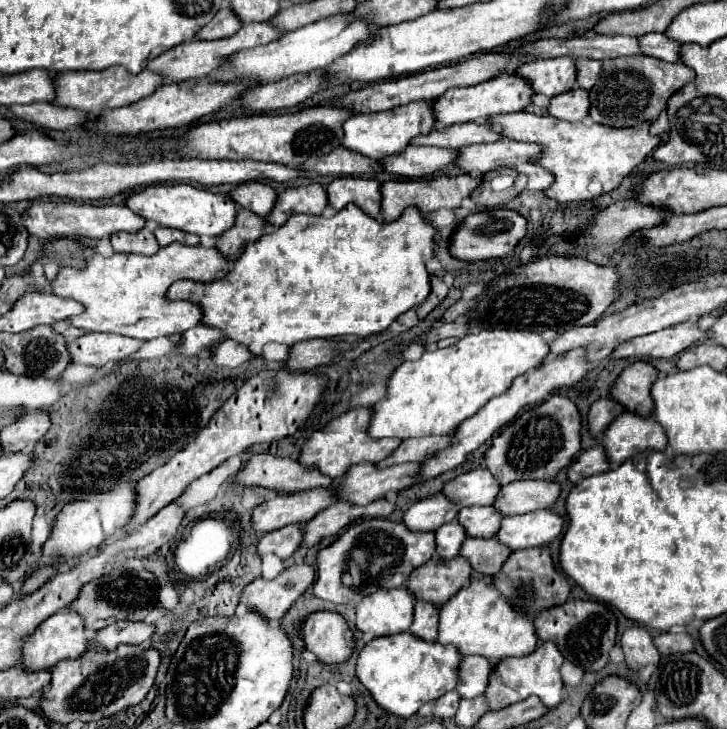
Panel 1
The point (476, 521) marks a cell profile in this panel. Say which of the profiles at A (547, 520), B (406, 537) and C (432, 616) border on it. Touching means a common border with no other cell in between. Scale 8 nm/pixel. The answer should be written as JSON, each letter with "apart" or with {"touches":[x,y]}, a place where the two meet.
{"A":{"touches":[500,525]},"B":"apart","C":"apart"}

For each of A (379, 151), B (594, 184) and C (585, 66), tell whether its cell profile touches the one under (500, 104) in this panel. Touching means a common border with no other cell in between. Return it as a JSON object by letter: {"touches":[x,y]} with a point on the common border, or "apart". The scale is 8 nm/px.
{"A":{"touches":[433,112]},"B":{"touches":[504,113]},"C":"apart"}

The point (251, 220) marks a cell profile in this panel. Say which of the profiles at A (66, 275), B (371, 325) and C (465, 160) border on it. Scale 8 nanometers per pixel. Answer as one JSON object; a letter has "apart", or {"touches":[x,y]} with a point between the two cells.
{"A":{"touches":[222,254]},"B":{"touches":[248,244]},"C":"apart"}

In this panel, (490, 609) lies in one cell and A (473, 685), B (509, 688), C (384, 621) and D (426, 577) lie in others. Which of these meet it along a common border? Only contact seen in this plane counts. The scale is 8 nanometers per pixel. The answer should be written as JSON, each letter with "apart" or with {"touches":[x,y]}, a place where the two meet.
{"A":{"touches":[481,656]},"B":{"touches":[519,656]},"C":"apart","D":{"touches":[456,592]}}

